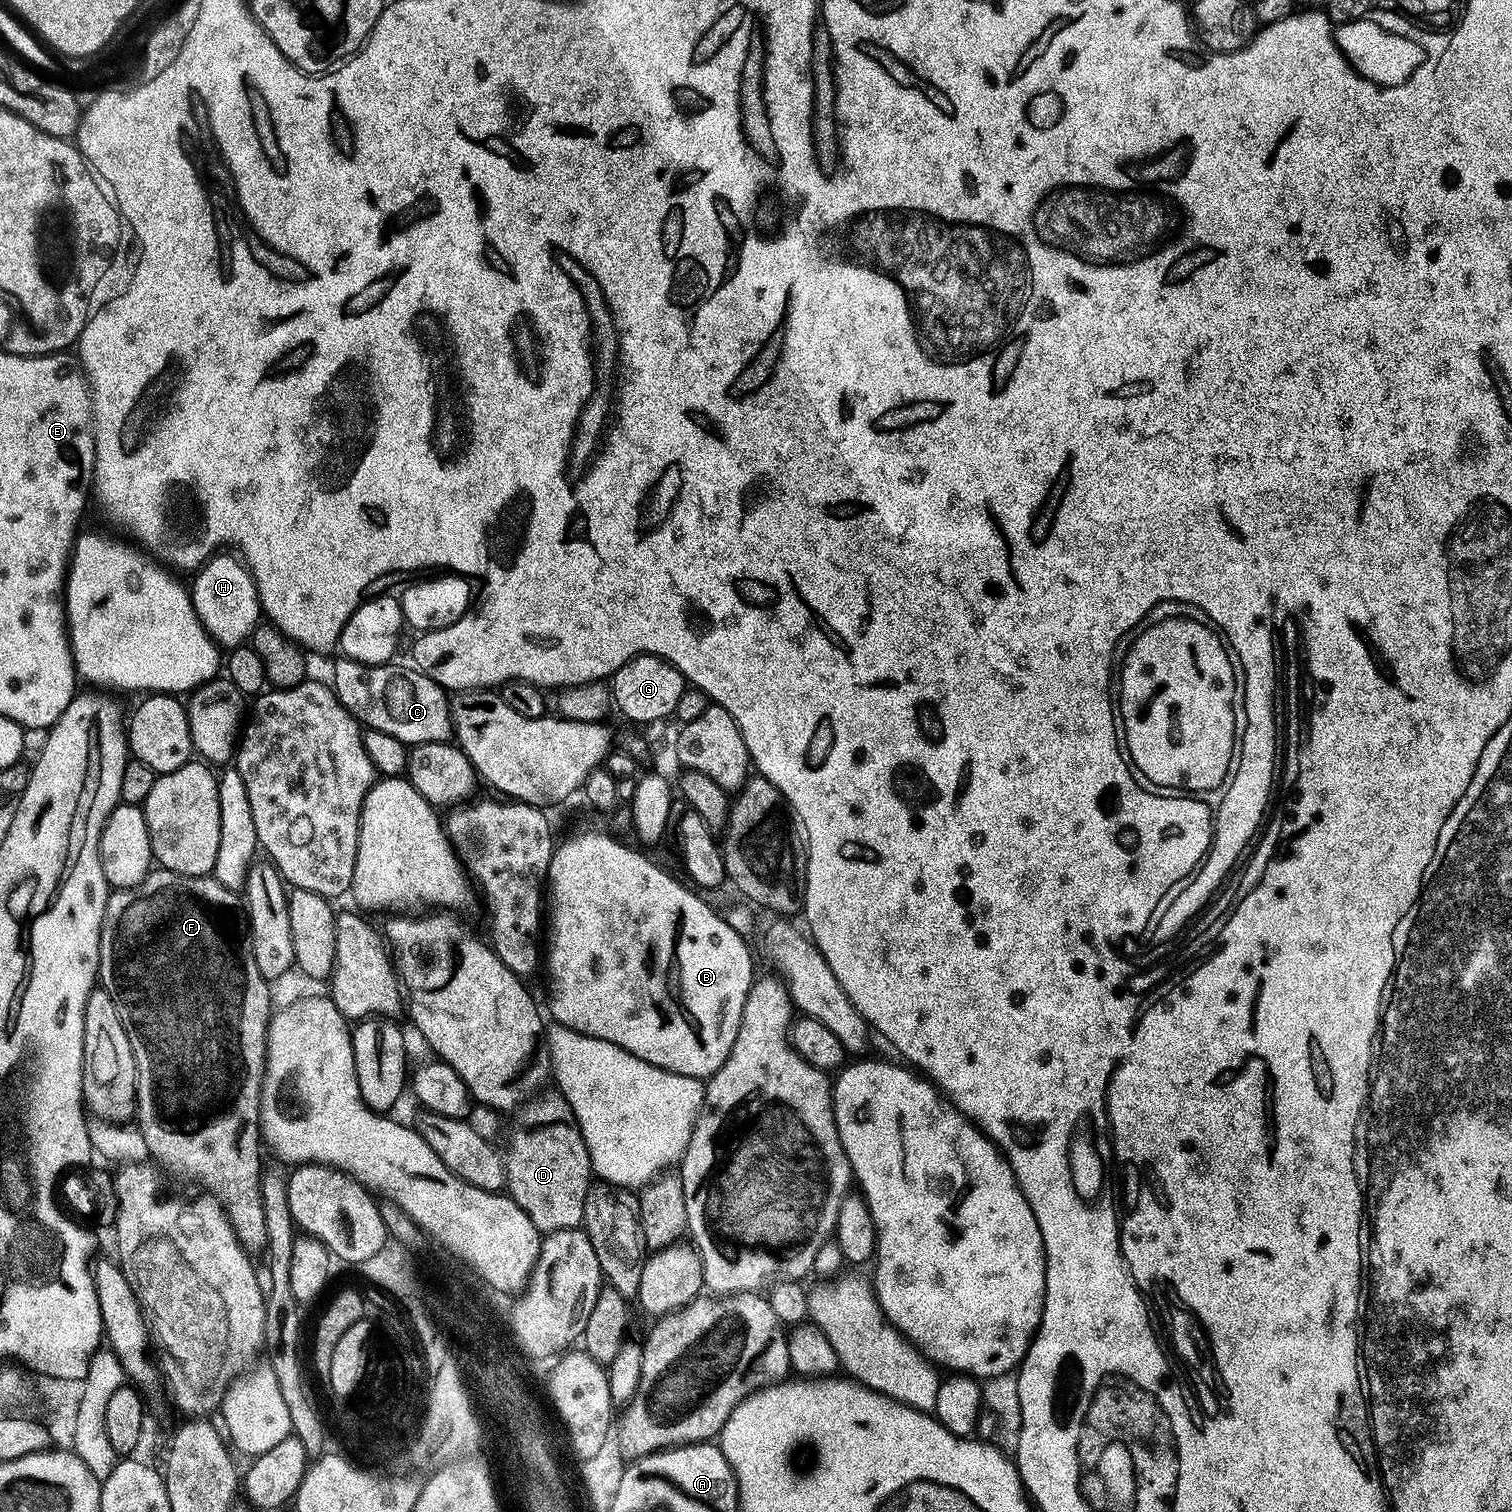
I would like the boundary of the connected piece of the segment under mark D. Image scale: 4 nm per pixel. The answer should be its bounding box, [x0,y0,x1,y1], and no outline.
[504,1092,593,1234]

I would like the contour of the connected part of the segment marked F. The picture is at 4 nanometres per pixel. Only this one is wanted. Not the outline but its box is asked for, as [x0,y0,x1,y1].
[99,867,273,1254]

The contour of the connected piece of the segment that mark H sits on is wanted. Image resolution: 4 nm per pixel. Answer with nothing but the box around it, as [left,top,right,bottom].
[190,552,262,650]

